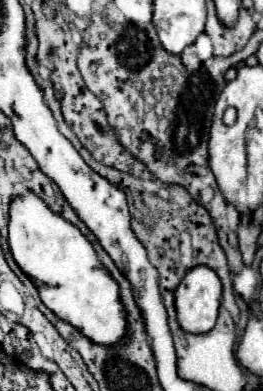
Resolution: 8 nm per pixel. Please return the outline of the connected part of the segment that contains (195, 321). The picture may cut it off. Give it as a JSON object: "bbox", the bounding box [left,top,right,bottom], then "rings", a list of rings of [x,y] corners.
{"bbox":[175,266,221,334],"rings":[[[207,266],[191,268],[175,290],[177,322],[185,332],[203,334],[215,326],[221,300],[221,282]]]}

